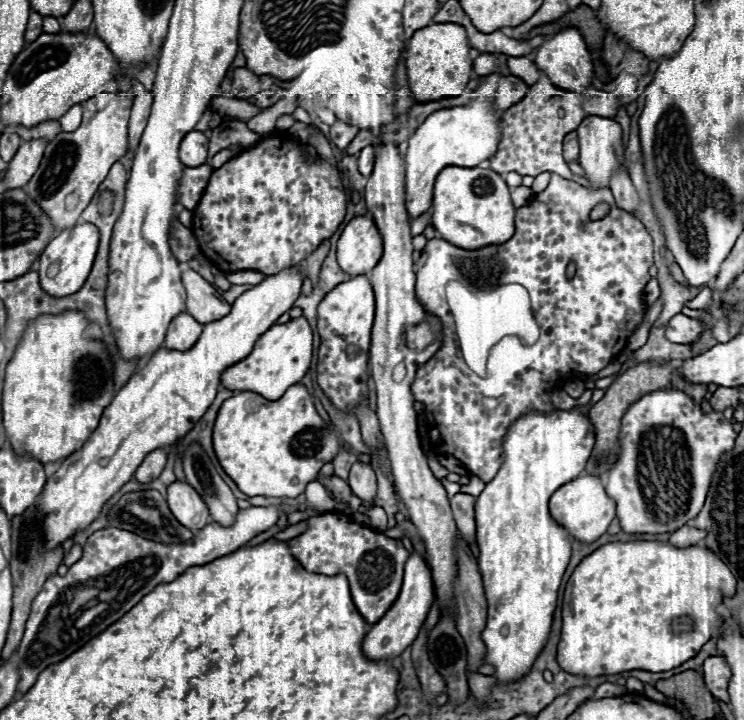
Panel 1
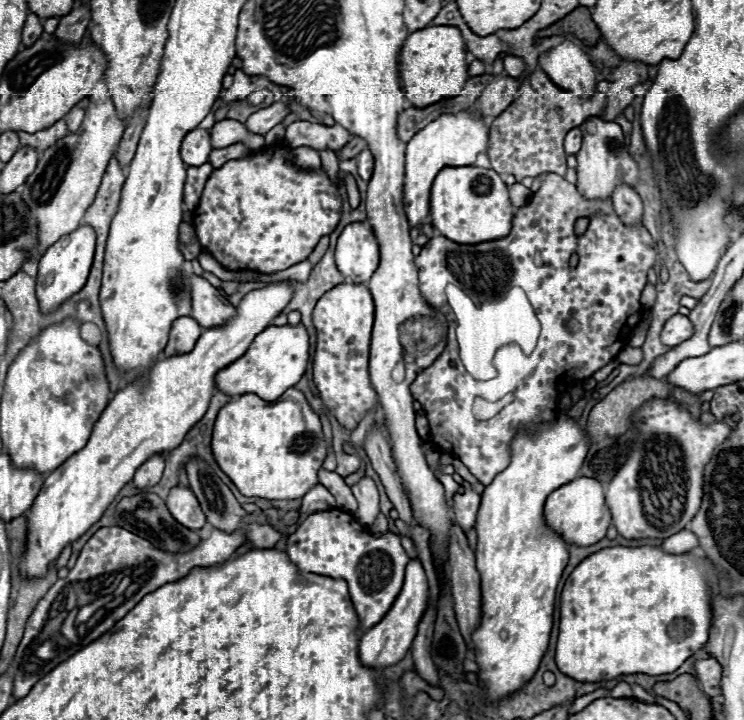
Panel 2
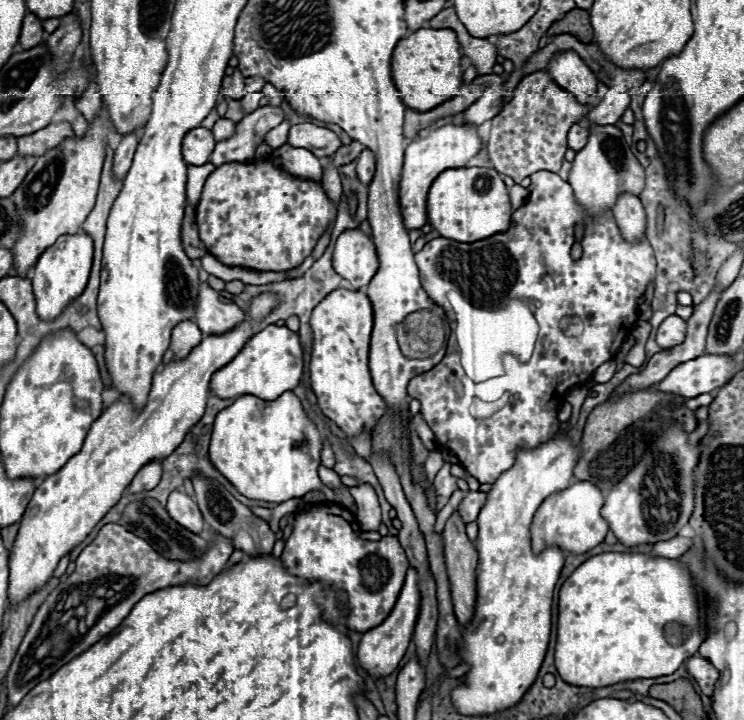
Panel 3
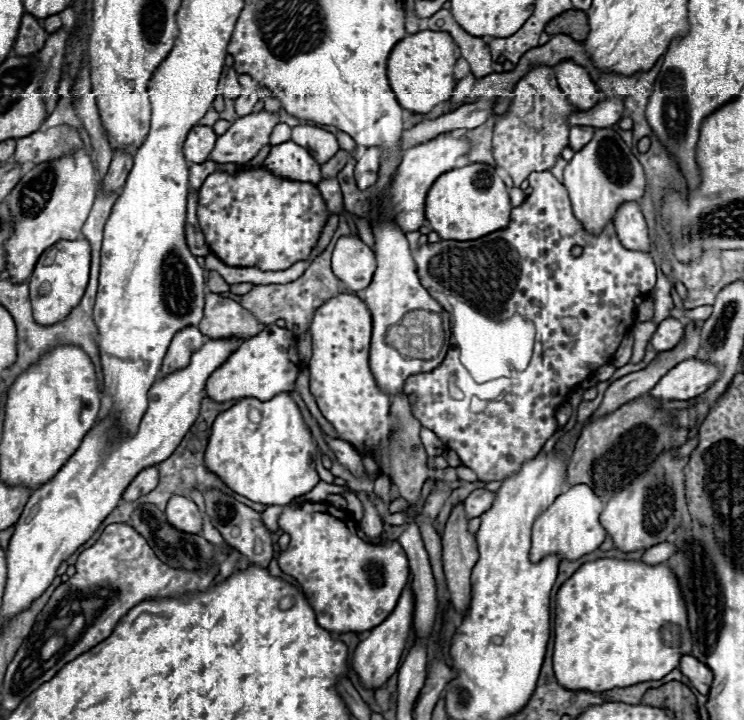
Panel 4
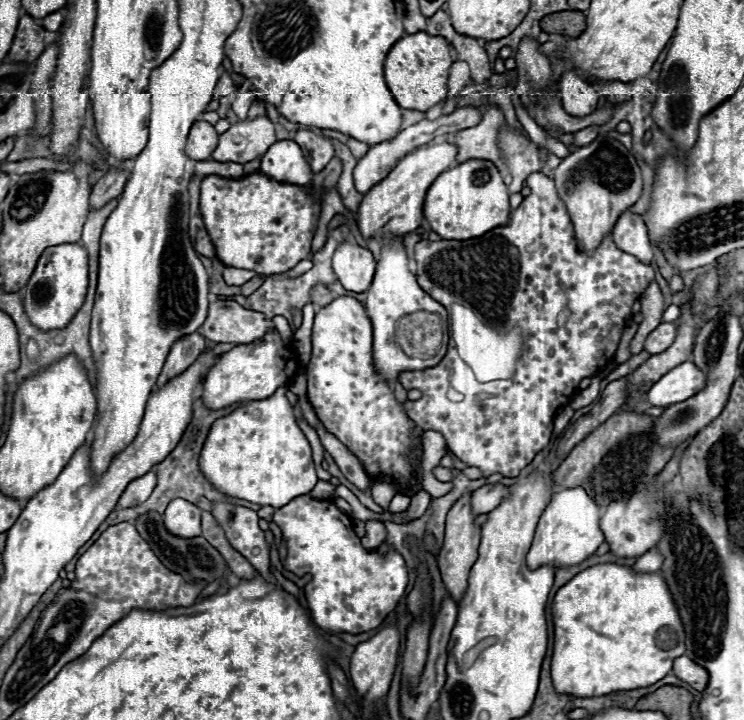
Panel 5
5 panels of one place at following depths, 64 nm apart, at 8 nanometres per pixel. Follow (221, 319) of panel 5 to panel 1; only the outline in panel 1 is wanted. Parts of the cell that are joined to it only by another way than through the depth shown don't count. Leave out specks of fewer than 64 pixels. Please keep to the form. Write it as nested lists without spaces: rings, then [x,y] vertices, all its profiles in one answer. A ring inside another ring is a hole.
[[[184,270],[182,284],[186,288],[186,312],[200,324],[214,322],[230,314],[230,304],[220,298],[220,292],[206,282],[198,272]]]

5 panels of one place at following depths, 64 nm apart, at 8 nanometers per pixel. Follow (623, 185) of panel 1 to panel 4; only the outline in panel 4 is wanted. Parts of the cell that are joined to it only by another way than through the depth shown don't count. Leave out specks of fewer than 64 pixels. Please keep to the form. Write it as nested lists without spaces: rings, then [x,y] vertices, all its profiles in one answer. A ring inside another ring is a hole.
[[[624,202],[614,214],[614,226],[620,242],[628,250],[650,250],[648,226],[640,210],[640,202]]]

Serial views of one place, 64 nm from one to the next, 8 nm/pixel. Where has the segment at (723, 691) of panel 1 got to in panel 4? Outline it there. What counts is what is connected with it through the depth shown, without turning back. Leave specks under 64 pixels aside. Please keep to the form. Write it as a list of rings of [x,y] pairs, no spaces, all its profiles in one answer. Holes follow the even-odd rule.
[[[684,656],[680,660],[680,670],[692,682],[692,686],[700,694],[704,694],[704,696],[710,694],[710,686],[712,686],[712,680],[714,680],[714,672],[704,662],[700,662],[694,656]]]

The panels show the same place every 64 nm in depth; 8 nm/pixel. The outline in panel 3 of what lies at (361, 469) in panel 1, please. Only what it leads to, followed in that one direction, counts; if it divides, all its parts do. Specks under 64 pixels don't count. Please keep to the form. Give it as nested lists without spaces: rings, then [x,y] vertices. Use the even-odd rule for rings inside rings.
[[[360,484],[348,488],[350,494],[356,500],[356,518],[362,530],[374,532],[380,526],[380,506],[378,506],[378,496],[370,484]]]

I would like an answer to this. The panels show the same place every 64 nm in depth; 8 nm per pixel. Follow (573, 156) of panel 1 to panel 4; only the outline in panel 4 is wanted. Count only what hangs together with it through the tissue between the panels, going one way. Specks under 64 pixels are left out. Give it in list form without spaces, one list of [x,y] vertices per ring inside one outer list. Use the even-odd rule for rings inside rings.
[[[574,126],[574,128],[570,128],[570,144],[568,146],[576,152],[592,140],[592,134],[594,134],[592,126]]]

